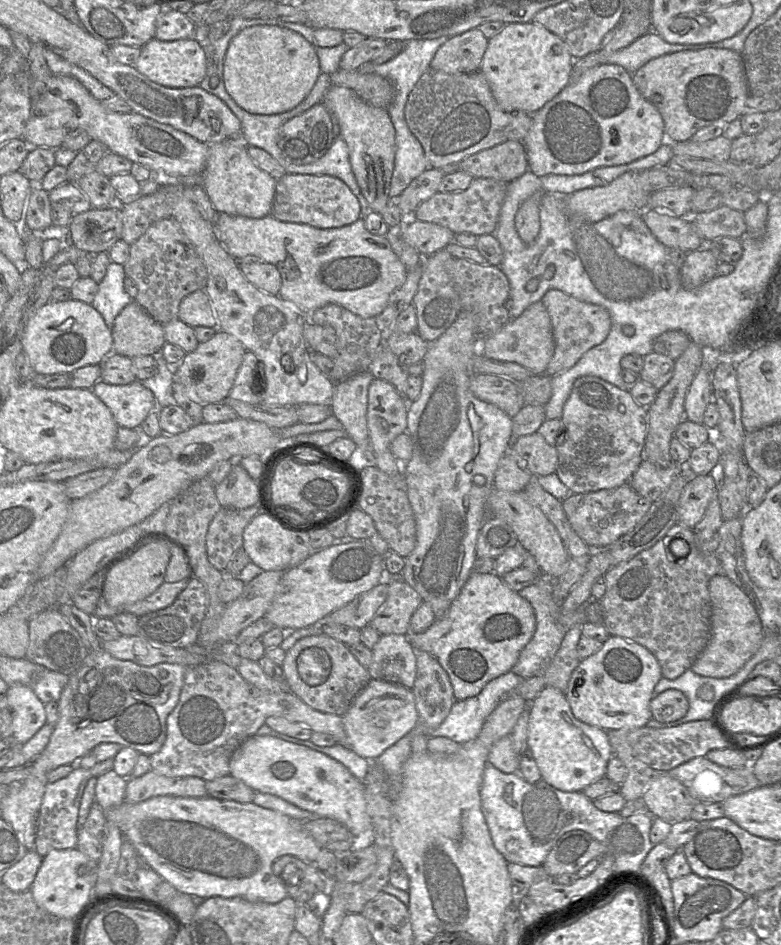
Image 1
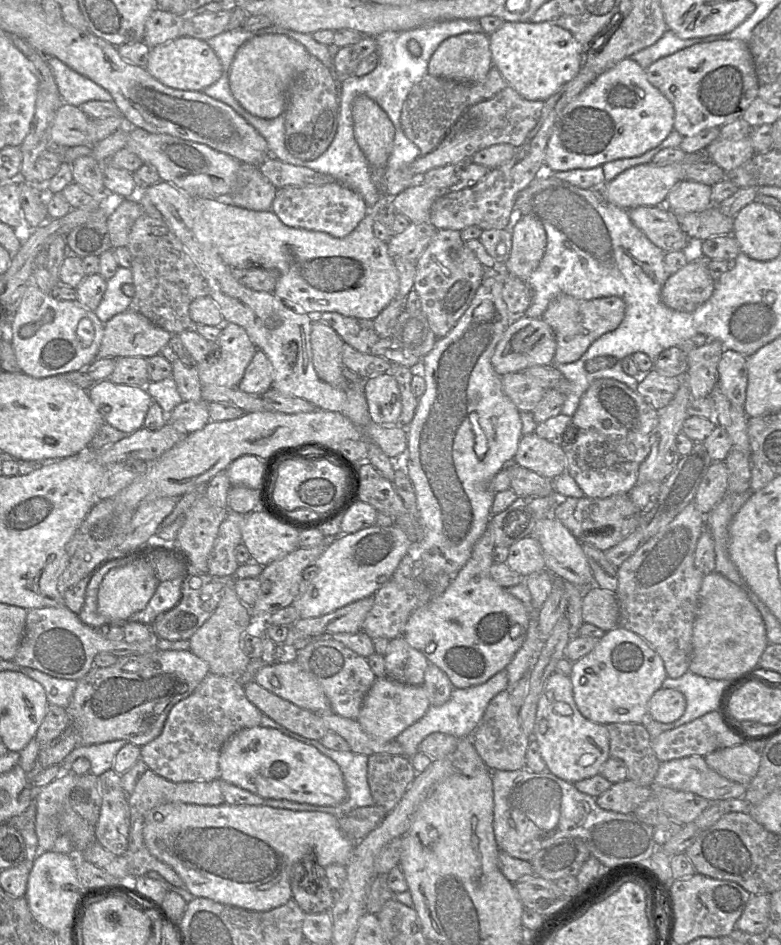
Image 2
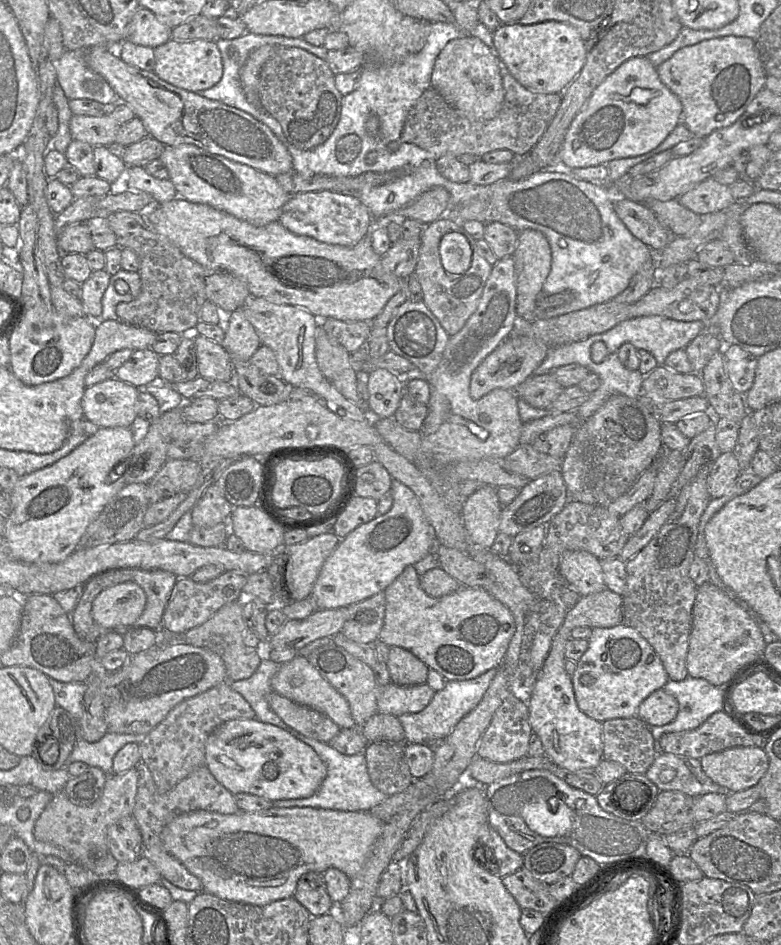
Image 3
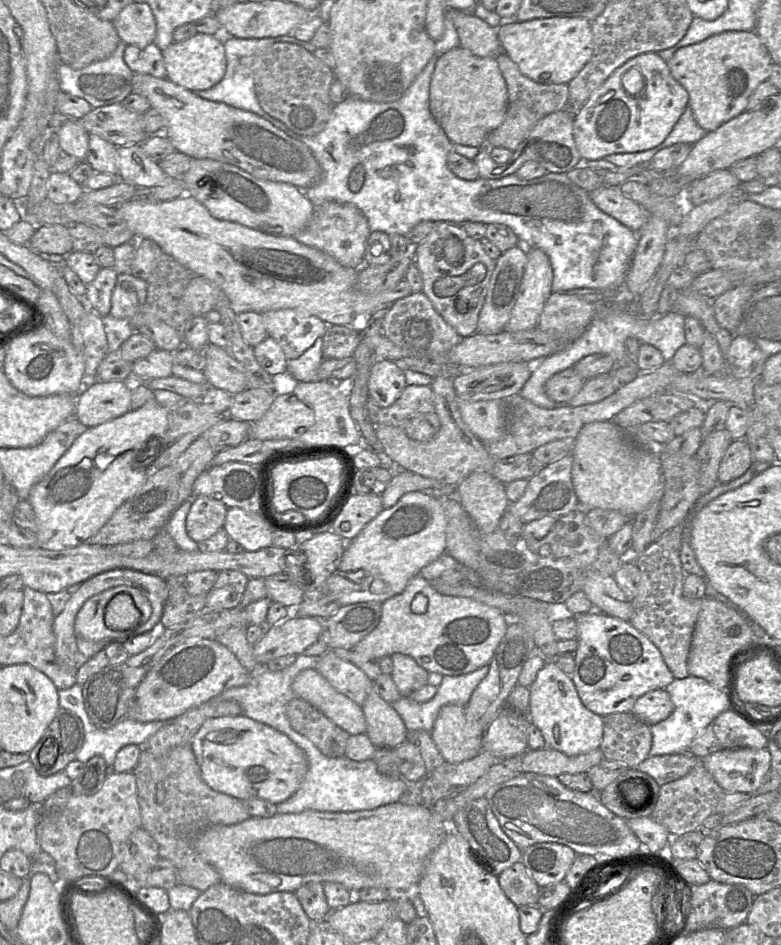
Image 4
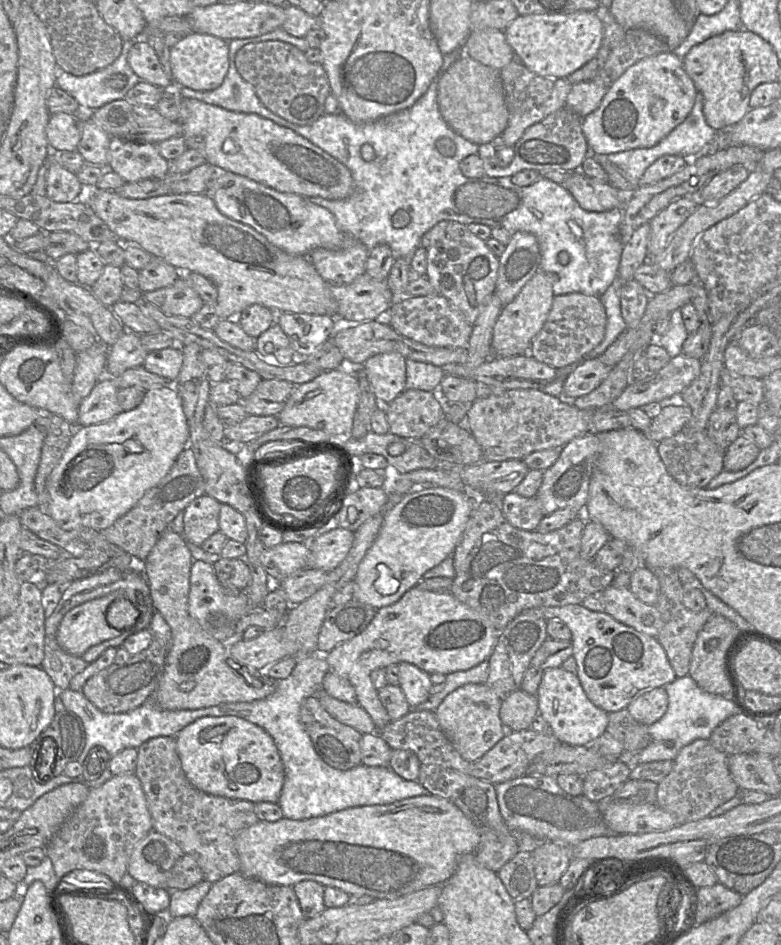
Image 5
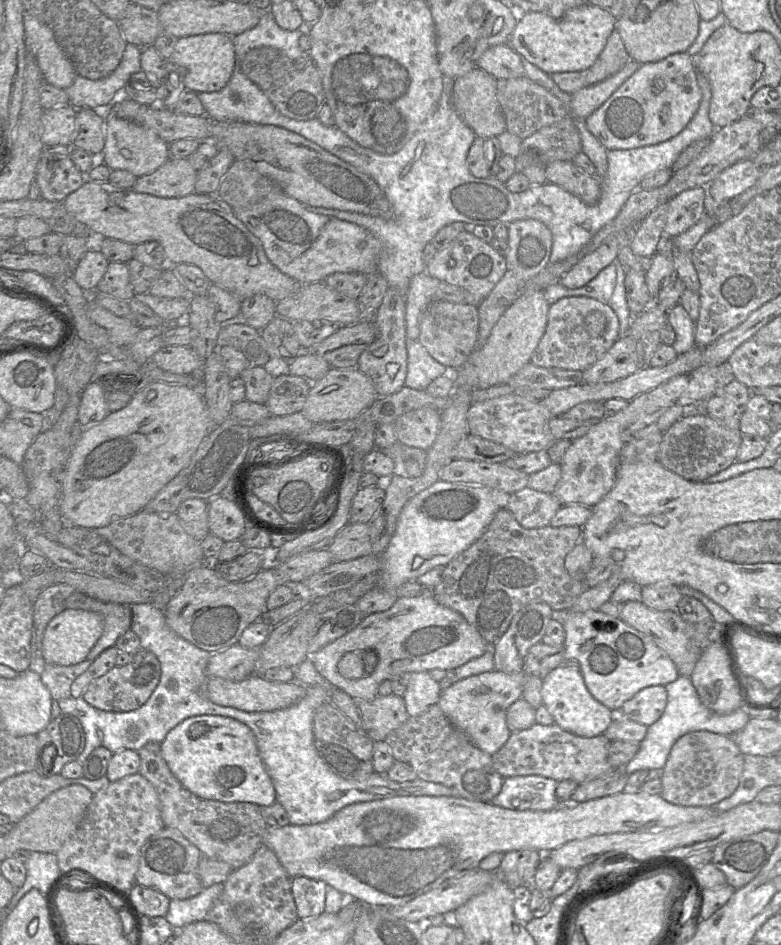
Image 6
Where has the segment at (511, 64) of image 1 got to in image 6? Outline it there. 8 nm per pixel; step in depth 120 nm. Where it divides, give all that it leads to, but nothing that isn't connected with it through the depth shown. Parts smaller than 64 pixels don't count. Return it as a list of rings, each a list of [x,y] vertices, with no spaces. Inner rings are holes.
[[[584,3],[560,17],[543,12],[518,13],[509,45],[527,61],[548,74],[581,71],[592,66],[615,29],[617,19],[608,9]]]

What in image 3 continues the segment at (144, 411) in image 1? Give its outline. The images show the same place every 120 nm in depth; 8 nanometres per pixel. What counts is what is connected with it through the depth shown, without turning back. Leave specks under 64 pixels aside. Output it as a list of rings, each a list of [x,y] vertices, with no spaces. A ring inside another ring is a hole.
[[[116,377],[86,387],[82,398],[84,418],[101,427],[125,427],[141,431],[138,425],[140,389]]]

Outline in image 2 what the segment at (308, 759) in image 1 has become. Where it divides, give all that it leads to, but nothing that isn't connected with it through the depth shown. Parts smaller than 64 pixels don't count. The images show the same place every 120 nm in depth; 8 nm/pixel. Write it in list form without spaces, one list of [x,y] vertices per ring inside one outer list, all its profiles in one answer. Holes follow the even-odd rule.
[[[261,725],[240,730],[224,744],[219,778],[263,799],[286,799],[317,806],[334,806],[347,797],[338,764],[317,748]]]

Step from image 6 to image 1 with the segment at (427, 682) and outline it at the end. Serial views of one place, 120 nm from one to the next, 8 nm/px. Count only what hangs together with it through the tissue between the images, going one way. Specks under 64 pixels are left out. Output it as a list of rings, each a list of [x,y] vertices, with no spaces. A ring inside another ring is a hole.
[[[381,635],[371,649],[372,662],[367,667],[371,679],[384,680],[411,689],[416,677],[416,650],[406,635]]]

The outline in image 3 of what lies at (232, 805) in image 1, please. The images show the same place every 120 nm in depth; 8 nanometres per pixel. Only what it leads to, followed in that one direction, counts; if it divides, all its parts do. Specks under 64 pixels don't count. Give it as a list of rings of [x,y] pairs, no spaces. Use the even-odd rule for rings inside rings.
[[[275,806],[254,812],[239,811],[235,814],[198,810],[170,821],[162,832],[162,841],[170,854],[200,879],[201,892],[228,901],[265,906],[292,897],[299,879],[309,872],[324,874],[329,868],[337,868],[349,878],[356,876],[368,859],[384,824],[384,821],[369,811]]]

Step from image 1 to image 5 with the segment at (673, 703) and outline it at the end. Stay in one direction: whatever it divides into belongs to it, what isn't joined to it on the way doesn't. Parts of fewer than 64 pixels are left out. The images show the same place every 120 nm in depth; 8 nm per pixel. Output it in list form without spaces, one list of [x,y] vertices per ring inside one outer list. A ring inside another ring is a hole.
[[[664,687],[645,691],[626,708],[639,723],[649,726],[660,720],[668,709],[668,695]]]

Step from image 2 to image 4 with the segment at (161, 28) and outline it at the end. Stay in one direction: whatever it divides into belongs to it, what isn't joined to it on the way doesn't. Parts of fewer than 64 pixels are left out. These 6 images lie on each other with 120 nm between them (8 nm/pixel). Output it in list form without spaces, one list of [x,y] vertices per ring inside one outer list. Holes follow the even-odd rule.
[[[132,2],[113,21],[120,41],[126,45],[144,48],[154,42],[156,22],[151,8],[146,3]]]

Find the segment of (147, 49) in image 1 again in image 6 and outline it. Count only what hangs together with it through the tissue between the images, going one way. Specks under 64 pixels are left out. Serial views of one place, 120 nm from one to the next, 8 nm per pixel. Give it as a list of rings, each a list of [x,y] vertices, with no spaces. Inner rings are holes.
[[[220,33],[179,38],[170,59],[183,70],[186,91],[216,92],[229,82],[235,67],[235,51],[230,36]]]

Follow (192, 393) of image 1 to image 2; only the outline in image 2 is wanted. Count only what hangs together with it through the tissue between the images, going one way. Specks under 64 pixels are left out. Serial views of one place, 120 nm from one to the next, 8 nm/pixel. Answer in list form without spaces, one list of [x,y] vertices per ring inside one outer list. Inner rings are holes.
[[[222,320],[221,333],[205,360],[197,364],[202,386],[236,387],[258,349],[241,326]]]

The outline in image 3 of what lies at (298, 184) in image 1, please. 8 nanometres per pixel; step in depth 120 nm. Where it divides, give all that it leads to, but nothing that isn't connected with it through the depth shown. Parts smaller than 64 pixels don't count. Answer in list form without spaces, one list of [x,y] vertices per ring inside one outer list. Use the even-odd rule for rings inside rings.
[[[331,191],[301,192],[292,195],[284,204],[278,221],[293,234],[327,244],[351,247],[368,233],[372,214],[354,195]]]

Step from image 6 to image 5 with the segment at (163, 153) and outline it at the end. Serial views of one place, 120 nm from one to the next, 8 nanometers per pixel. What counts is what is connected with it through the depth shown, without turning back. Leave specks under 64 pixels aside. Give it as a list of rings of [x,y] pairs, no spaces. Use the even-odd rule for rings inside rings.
[[[111,137],[108,166],[129,182],[164,178],[170,171],[170,162],[163,158],[152,143],[138,143]]]

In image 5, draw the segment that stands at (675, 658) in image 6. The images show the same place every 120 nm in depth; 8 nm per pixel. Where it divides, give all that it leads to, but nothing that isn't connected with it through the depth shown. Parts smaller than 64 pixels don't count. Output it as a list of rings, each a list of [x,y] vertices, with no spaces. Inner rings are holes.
[[[609,586],[598,596],[605,613],[638,632],[656,638],[664,625],[655,606],[640,601],[629,588]]]

